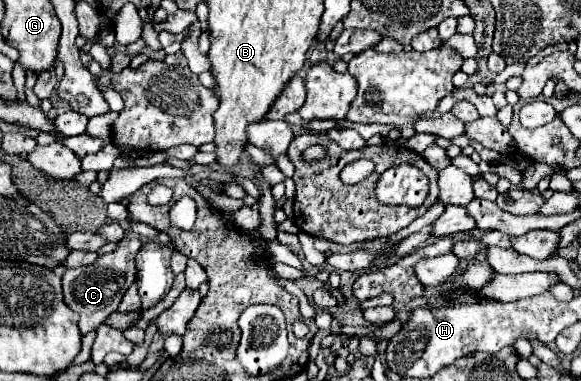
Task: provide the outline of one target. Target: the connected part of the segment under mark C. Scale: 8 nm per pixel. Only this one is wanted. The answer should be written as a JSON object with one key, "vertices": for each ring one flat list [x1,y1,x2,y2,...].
{"vertices":[[125,237,119,241,117,251,101,255,97,263,85,265,79,269,67,269,63,275,63,293,65,293,65,303,81,315,79,319,79,329,81,333,89,333,97,329,105,317,109,317,113,311,117,311,117,305,125,291,131,287,131,283,137,277,137,267,135,267,135,255,141,249,139,237]]}

